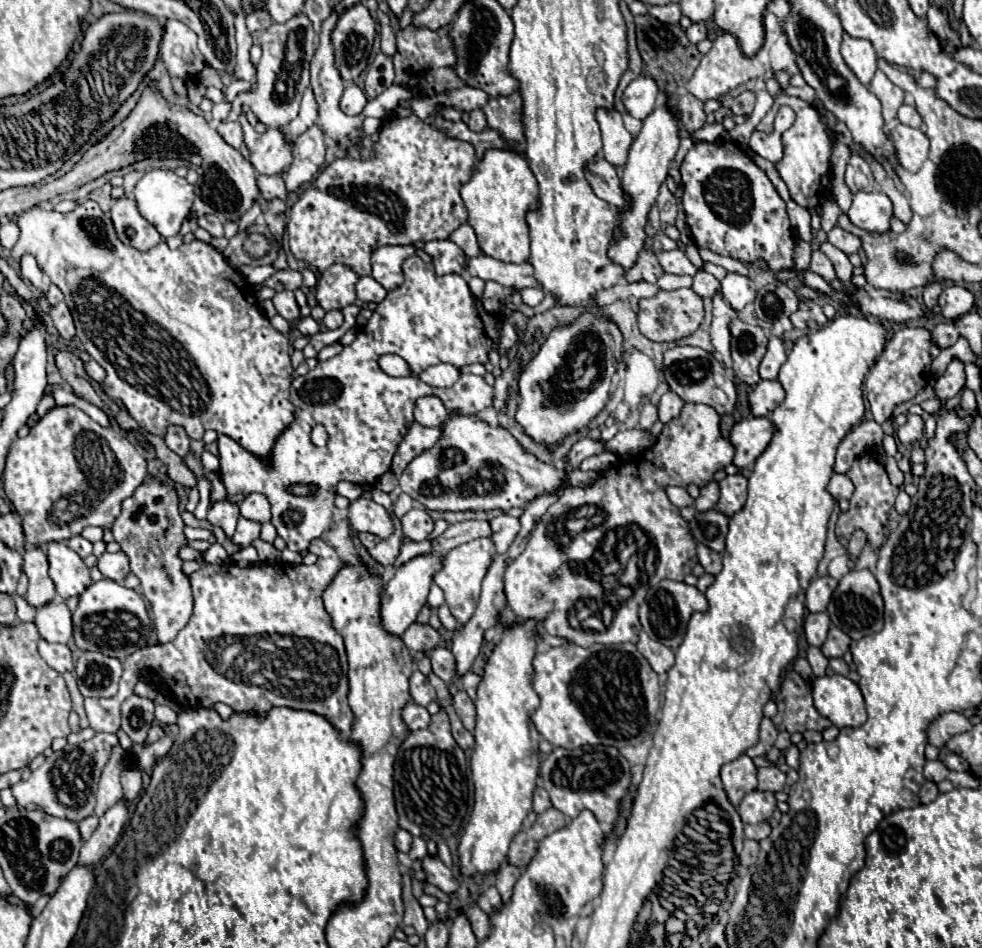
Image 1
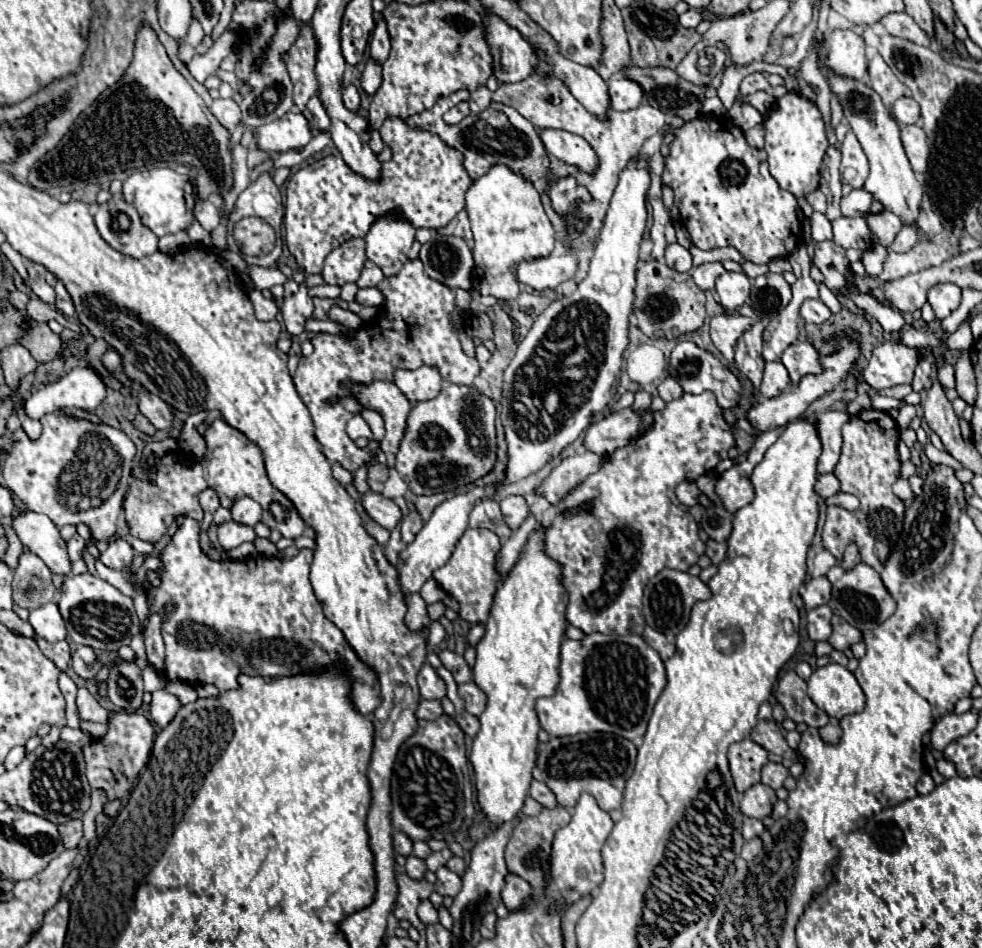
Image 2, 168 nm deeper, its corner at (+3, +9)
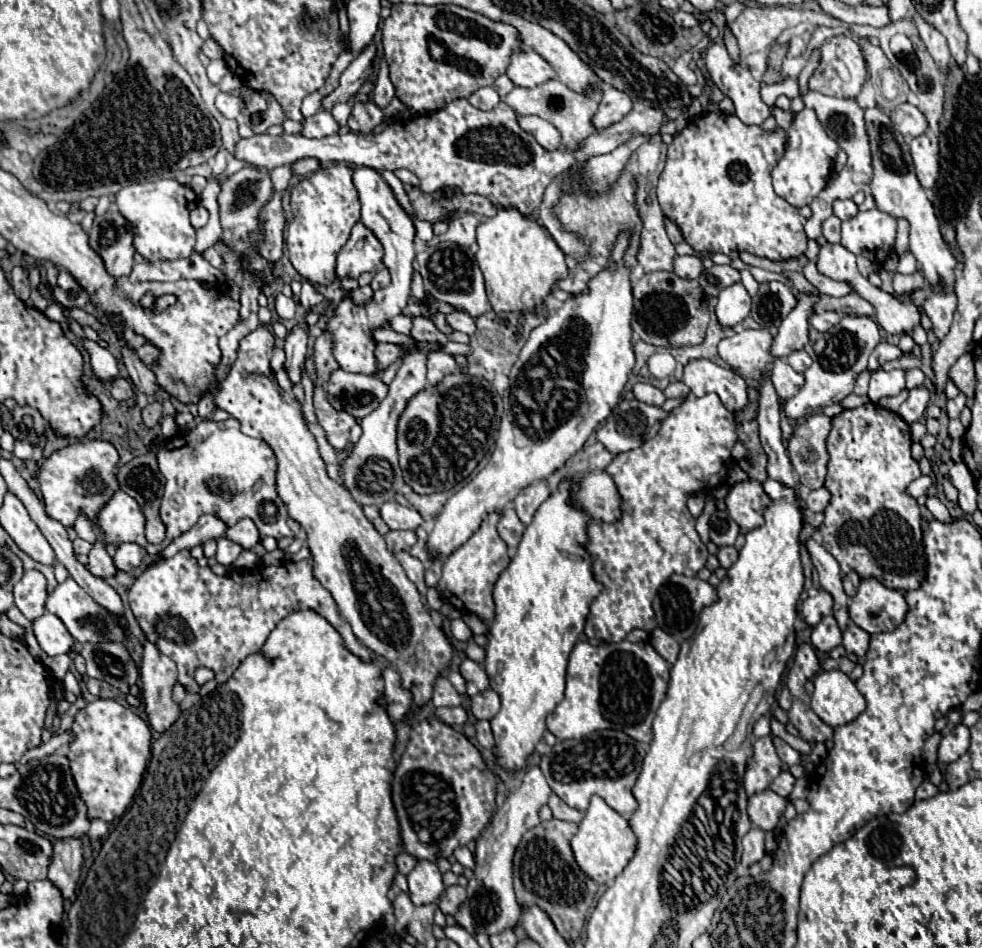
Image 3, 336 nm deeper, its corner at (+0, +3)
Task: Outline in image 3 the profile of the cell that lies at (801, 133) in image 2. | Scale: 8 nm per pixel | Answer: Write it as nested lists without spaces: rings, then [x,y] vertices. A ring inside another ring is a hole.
[[[807,107],[799,113],[795,113],[793,123],[785,133],[787,133],[785,153],[771,173],[775,193],[779,197],[783,197],[785,201],[789,201],[793,207],[811,205],[811,201],[819,195],[819,191],[827,185],[827,181],[831,177],[831,167],[833,167],[833,159],[839,151],[839,145],[825,133],[815,111],[807,109]]]

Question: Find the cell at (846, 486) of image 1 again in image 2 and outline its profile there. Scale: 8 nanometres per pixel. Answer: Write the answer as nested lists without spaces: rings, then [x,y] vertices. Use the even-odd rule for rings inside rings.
[[[826,473],[826,475],[818,475],[814,487],[816,487],[816,495],[828,499],[840,491],[840,481],[832,473]]]

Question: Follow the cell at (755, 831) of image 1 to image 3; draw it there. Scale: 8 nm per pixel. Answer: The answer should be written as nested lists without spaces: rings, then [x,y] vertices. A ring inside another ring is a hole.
[[[751,829],[745,837],[743,837],[743,865],[751,865],[755,861],[759,861],[763,855],[766,855],[765,843],[763,843],[763,831],[761,829]]]

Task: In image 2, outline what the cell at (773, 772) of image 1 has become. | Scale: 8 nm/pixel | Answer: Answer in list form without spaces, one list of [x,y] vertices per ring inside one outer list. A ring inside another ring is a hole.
[[[768,763],[762,769],[762,783],[770,785],[772,789],[780,789],[786,777],[788,777],[788,769],[782,763]]]

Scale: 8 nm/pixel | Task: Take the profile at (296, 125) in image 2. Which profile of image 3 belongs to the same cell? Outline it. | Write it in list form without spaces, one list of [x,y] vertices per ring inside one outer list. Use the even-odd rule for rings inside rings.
[[[317,111],[315,115],[303,119],[303,129],[299,131],[299,135],[307,137],[307,139],[321,139],[321,137],[333,135],[337,131],[339,131],[339,125],[331,117],[331,113]]]

